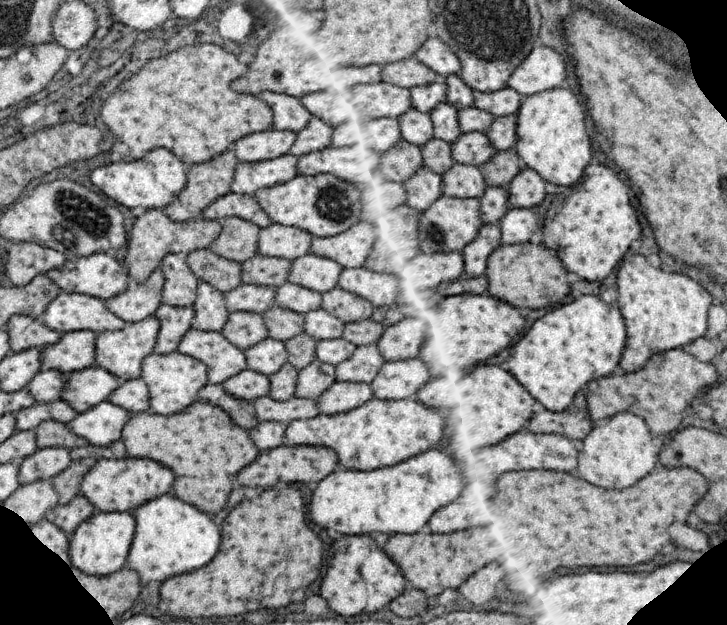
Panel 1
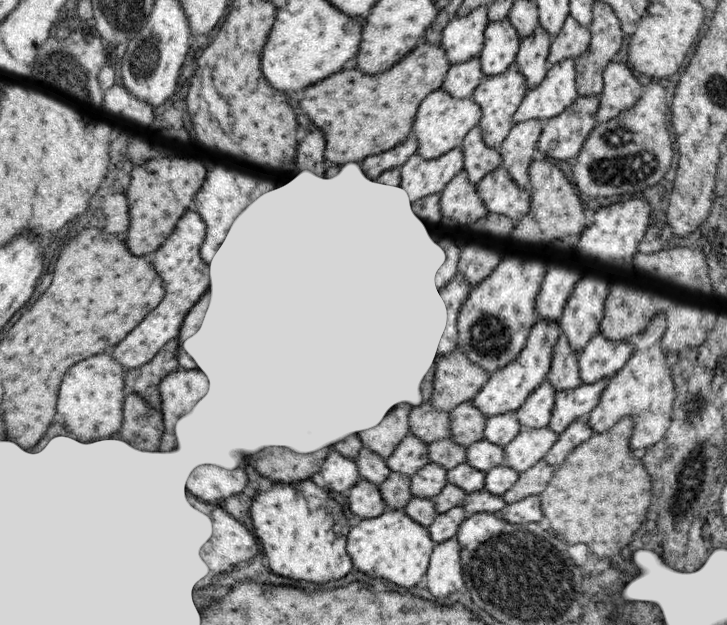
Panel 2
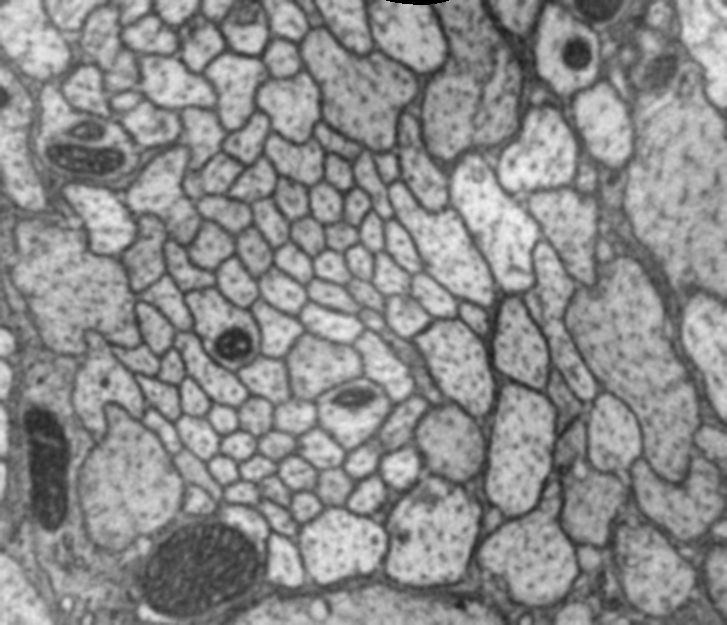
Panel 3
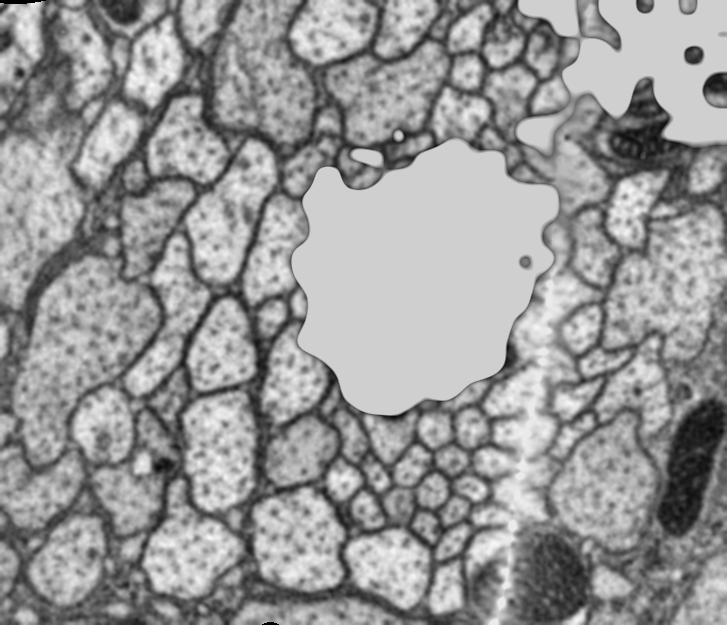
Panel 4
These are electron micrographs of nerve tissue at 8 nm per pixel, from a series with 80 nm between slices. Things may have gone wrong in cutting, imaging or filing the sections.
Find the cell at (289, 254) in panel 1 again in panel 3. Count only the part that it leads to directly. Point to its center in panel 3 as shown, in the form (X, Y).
(233, 281)

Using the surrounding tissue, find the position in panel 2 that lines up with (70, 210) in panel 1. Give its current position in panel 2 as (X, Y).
(627, 164)

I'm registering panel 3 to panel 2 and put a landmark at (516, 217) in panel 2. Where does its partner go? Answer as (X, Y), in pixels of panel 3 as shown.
(200, 200)

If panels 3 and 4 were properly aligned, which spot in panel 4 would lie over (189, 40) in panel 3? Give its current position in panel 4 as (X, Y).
(545, 50)

